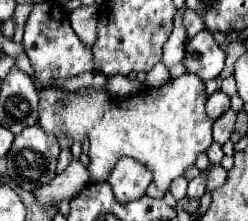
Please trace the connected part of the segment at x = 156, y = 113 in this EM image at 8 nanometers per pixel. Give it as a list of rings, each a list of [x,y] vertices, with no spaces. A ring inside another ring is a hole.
[[[185,73],[177,79],[167,81],[163,87],[157,89],[145,89],[147,93],[127,97],[127,99],[111,99],[109,93],[99,89],[81,89],[77,93],[67,93],[59,89],[43,89],[39,95],[39,125],[43,131],[57,135],[59,123],[65,123],[65,131],[69,125],[71,137],[89,137],[91,149],[97,147],[97,183],[103,183],[115,163],[123,157],[133,157],[141,165],[145,165],[153,173],[153,183],[161,191],[169,191],[169,185],[177,177],[185,177],[185,171],[195,165],[199,153],[207,153],[207,149],[213,143],[211,137],[211,119],[207,119],[205,113],[205,85],[197,75]]]

